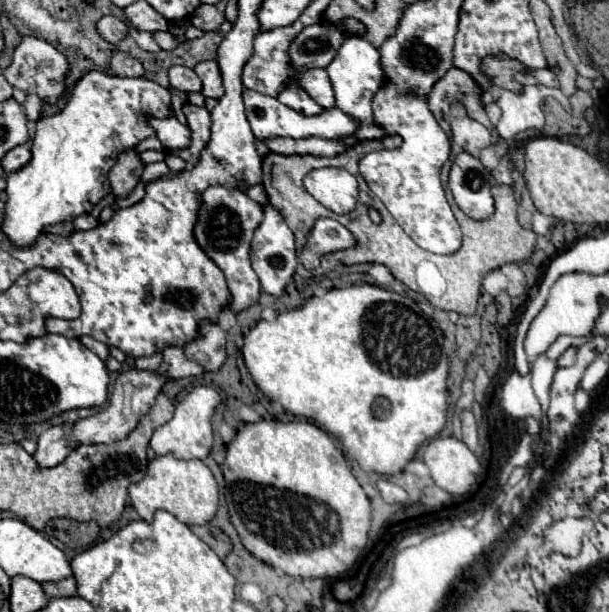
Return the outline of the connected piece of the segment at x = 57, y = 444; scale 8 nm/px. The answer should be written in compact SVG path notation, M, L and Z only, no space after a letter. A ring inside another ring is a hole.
M62 425L62 427L50 427L48 431L44 431L38 439L38 451L32 455L34 461L38 463L38 467L46 469L46 467L56 467L58 463L62 463L62 459L68 457L70 449L68 449L68 433L70 433L72 425Z

